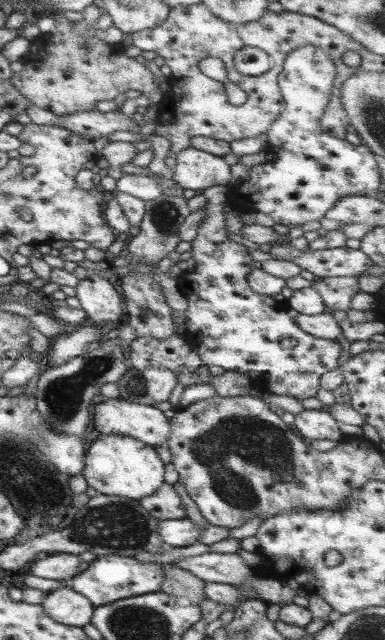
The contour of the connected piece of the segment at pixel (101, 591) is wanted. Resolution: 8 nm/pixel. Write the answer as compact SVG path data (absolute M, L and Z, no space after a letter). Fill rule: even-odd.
M117 554L101 555L89 563L87 569L67 581L67 587L75 593L83 595L95 608L125 597L143 595L144 593L159 592L163 583L163 565L157 563L143 563L134 557Z

